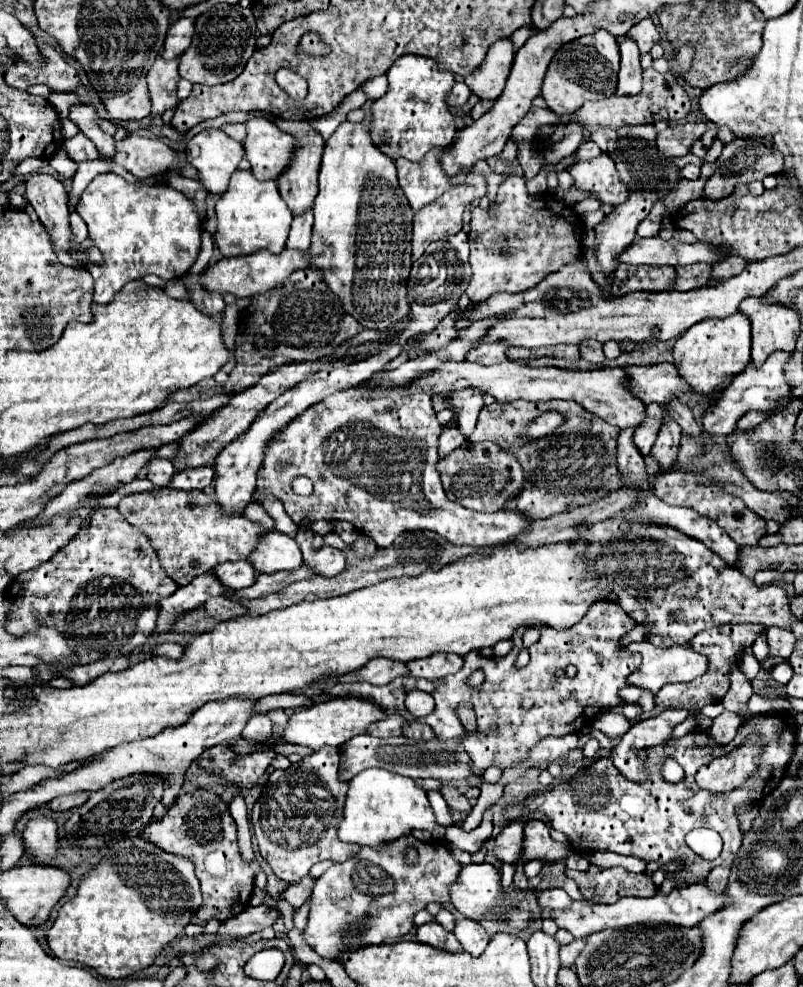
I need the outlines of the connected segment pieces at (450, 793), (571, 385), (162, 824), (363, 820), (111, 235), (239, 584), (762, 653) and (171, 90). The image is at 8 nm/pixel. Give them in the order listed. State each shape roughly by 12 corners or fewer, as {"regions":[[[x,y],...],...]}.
{"regions":[[[446,787],[440,789],[450,809],[462,811],[464,815],[472,811],[464,795],[456,789]],[[446,363],[418,389],[480,389],[496,401],[570,399],[616,427],[646,405],[626,367],[572,371]],[[182,793],[142,829],[194,859],[204,903],[224,921],[246,909],[262,867],[242,859],[228,805]],[[382,767],[350,781],[338,839],[380,847],[434,819],[426,789]],[[116,173],[76,213],[102,263],[92,301],[148,273],[178,279],[198,259],[196,203]],[[226,561],[216,577],[238,591],[256,581],[250,561]],[[765,634],[758,636],[752,651],[762,661],[770,656]],[[160,51],[148,77],[152,115],[178,105],[178,59]]]}

